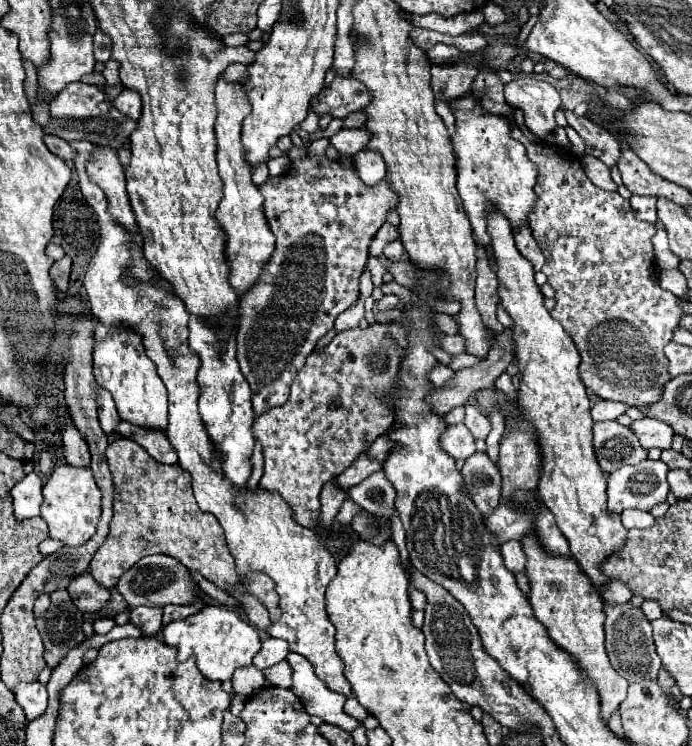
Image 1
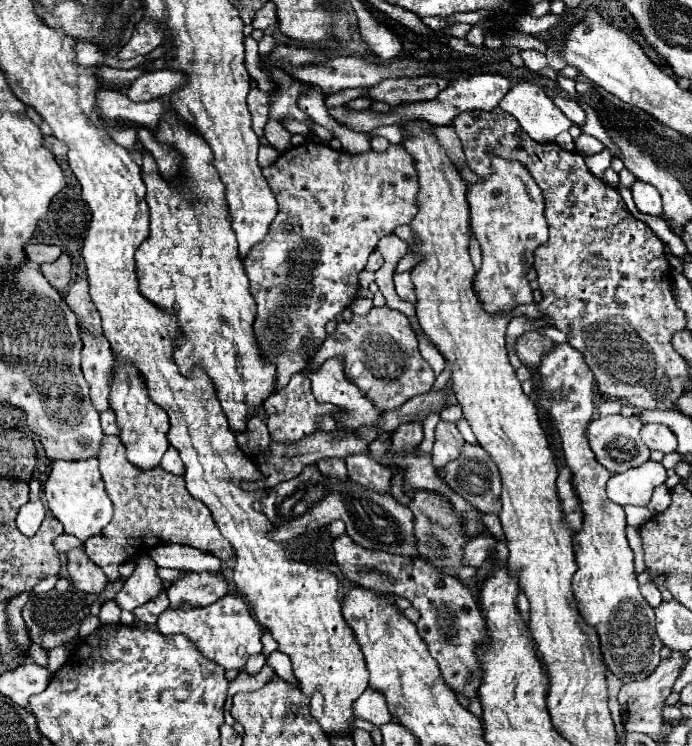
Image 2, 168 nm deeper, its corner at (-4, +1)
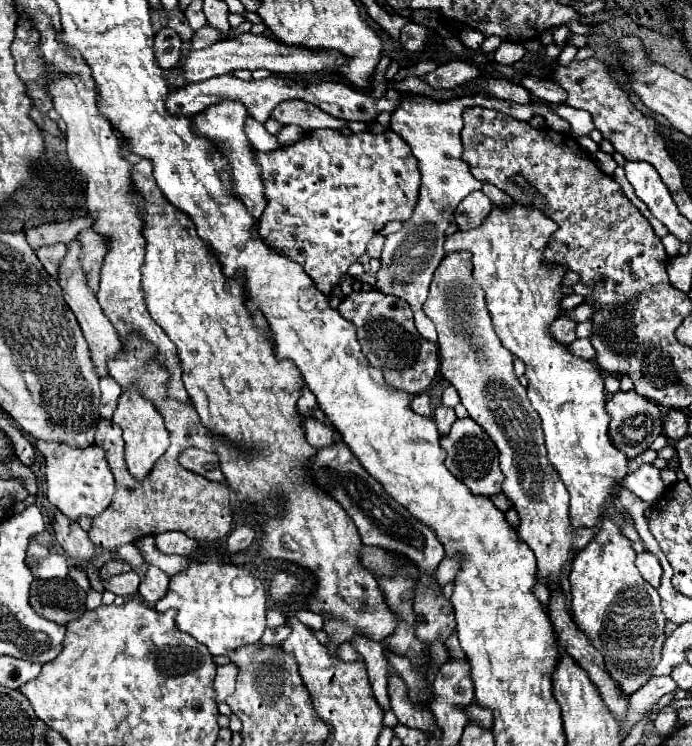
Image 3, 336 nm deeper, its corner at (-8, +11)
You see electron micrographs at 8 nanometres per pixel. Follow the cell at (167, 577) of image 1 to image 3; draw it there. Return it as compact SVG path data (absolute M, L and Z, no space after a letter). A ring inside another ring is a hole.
M130 570L130 572L126 572L126 574L110 576L110 578L106 578L102 584L104 584L104 590L114 592L116 596L130 598L130 596L136 596L136 594L138 594L140 576L138 576L134 570Z

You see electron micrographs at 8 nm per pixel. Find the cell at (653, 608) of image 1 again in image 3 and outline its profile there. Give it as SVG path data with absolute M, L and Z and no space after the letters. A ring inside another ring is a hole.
M644 550L644 552L636 554L636 568L640 570L642 578L644 578L648 584L652 584L654 588L658 588L658 586L660 586L662 566L660 566L658 558L656 558L652 552Z

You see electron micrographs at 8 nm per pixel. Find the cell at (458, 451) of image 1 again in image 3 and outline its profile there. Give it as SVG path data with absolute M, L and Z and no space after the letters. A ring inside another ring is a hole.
M438 406L434 410L434 420L436 420L436 426L440 430L440 434L448 432L448 428L452 426L452 422L456 420L456 414L452 408L446 408L446 406Z

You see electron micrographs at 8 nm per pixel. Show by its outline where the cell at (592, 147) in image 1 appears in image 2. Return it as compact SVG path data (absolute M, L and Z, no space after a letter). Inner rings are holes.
M556 96L554 102L556 102L556 106L566 114L566 118L568 118L570 122L574 122L574 124L578 124L578 126L584 126L586 114L584 114L584 110L582 110L574 100L566 100L566 98Z

